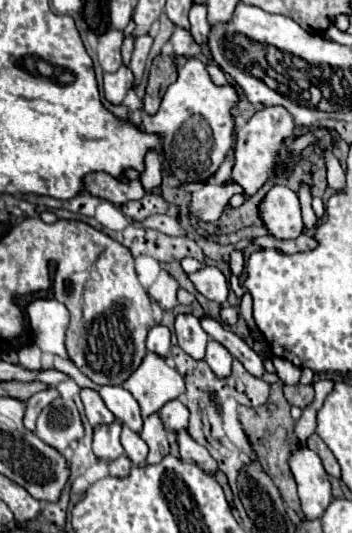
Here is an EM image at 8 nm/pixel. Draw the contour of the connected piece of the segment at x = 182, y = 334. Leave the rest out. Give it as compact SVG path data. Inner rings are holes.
M192 314L176 316L176 336L178 346L190 354L194 360L204 360L204 350L208 344L208 334L202 330L200 320Z

